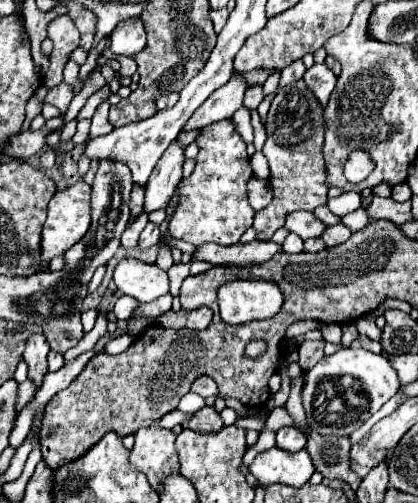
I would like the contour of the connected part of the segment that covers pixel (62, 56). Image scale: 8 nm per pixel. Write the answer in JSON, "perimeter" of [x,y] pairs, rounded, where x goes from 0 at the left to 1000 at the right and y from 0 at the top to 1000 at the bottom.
{"perimeter":[[[141,32],[141,36],[117,44],[112,64],[117,64],[117,76],[127,83],[127,103],[117,111],[122,131],[117,131],[117,143],[108,151],[108,171],[127,175],[127,171],[146,167],[151,131],[165,119],[170,103],[189,91],[189,60],[179,56],[179,48],[170,44],[165,32]]]}

